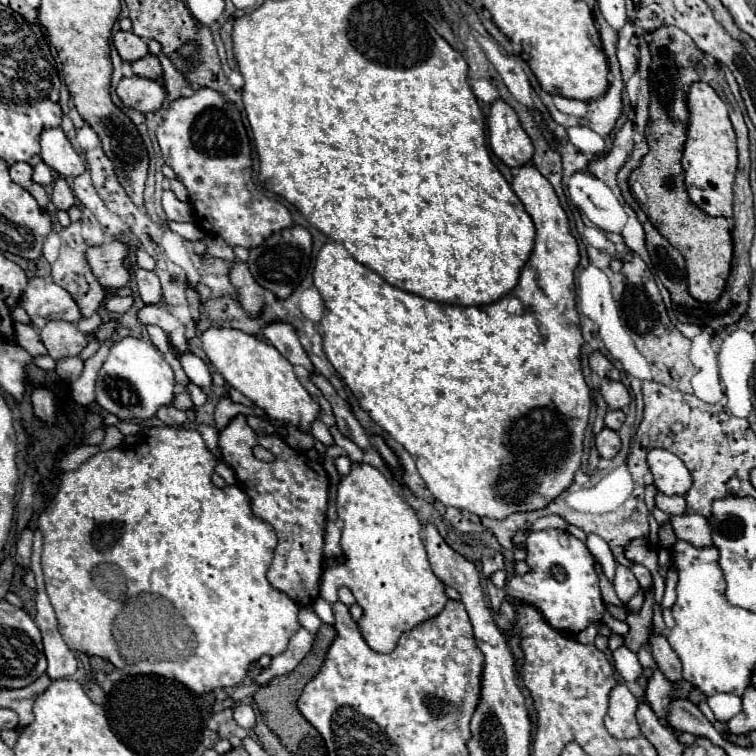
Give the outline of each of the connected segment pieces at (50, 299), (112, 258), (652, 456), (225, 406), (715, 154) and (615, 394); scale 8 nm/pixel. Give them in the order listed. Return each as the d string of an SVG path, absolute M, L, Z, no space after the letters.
M43 277L29 279L29 285L21 295L21 307L29 313L37 329L53 319L69 323L81 321L81 311L75 299L61 285Z
M113 241L101 247L91 247L87 251L89 265L103 287L119 289L129 281L127 265L127 245Z
M651 449L647 463L655 477L655 485L665 495L685 495L693 483L685 463L665 449Z
M227 395L217 403L217 407L215 407L215 427L219 429L219 431L225 429L227 427L227 421L231 421L237 413L243 413L243 415L259 415L261 413L261 409L257 407L245 407L245 405L237 405L237 403L233 403Z
M693 83L687 93L689 127L683 151L685 185L691 201L713 217L733 215L733 179L737 171L737 143L729 121L729 109L709 83Z
M603 379L601 381L601 395L607 401L607 405L611 409L623 409L631 403L629 391L621 381L611 381L611 379Z

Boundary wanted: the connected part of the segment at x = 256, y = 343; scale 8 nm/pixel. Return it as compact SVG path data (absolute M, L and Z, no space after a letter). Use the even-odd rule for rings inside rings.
M209 327L201 335L203 349L225 381L249 397L257 407L265 409L273 419L283 419L303 431L309 431L311 423L319 415L319 405L309 397L307 389L293 373L293 365L263 337L247 335L239 329Z

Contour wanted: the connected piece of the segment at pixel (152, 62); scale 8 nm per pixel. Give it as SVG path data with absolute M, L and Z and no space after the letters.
M147 53L145 57L133 61L131 67L133 67L133 73L137 73L141 77L147 77L147 79L159 79L161 77L161 63L151 53Z

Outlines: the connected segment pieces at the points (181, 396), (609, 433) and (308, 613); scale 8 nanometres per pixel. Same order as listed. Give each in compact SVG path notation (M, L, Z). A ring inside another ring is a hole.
M183 391L183 393L177 393L171 405L173 405L173 407L177 407L177 409L181 409L181 411L187 411L187 409L193 409L193 407L195 407L187 391Z
M603 427L603 431L595 437L595 447L597 447L601 457L613 459L621 449L621 439L619 439L617 431L613 431L609 427Z
M301 605L299 607L299 623L301 623L301 627L305 627L309 633L317 633L319 631L319 627L323 625L323 621L317 617L317 613L313 611L313 607L311 605Z

